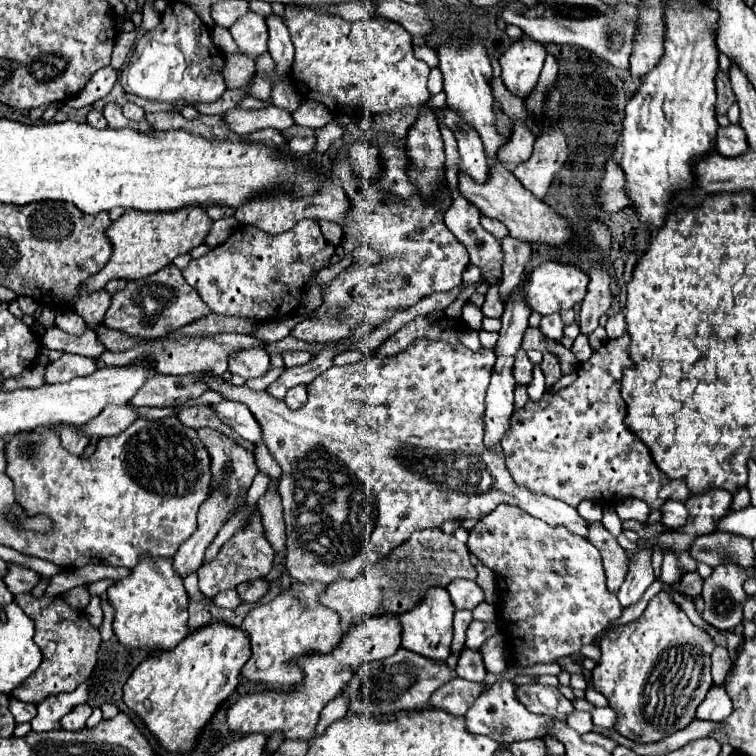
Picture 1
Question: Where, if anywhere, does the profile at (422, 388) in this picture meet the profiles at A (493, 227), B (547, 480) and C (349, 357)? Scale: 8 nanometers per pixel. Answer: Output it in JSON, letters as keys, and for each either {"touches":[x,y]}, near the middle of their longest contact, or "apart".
{"A":"apart","B":{"touches":[529,487]},"C":{"touches":[349,363]}}

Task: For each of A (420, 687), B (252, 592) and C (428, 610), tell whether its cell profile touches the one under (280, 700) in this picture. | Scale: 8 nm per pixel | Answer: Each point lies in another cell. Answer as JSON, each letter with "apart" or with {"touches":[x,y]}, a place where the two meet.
{"A":{"touches":[364,662]},"B":"apart","C":{"touches":[401,630]}}

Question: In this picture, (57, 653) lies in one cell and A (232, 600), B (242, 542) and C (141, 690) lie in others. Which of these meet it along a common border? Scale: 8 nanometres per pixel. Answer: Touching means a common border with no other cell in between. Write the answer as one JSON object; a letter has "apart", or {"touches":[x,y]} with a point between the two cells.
{"A":"apart","B":"apart","C":"apart"}

